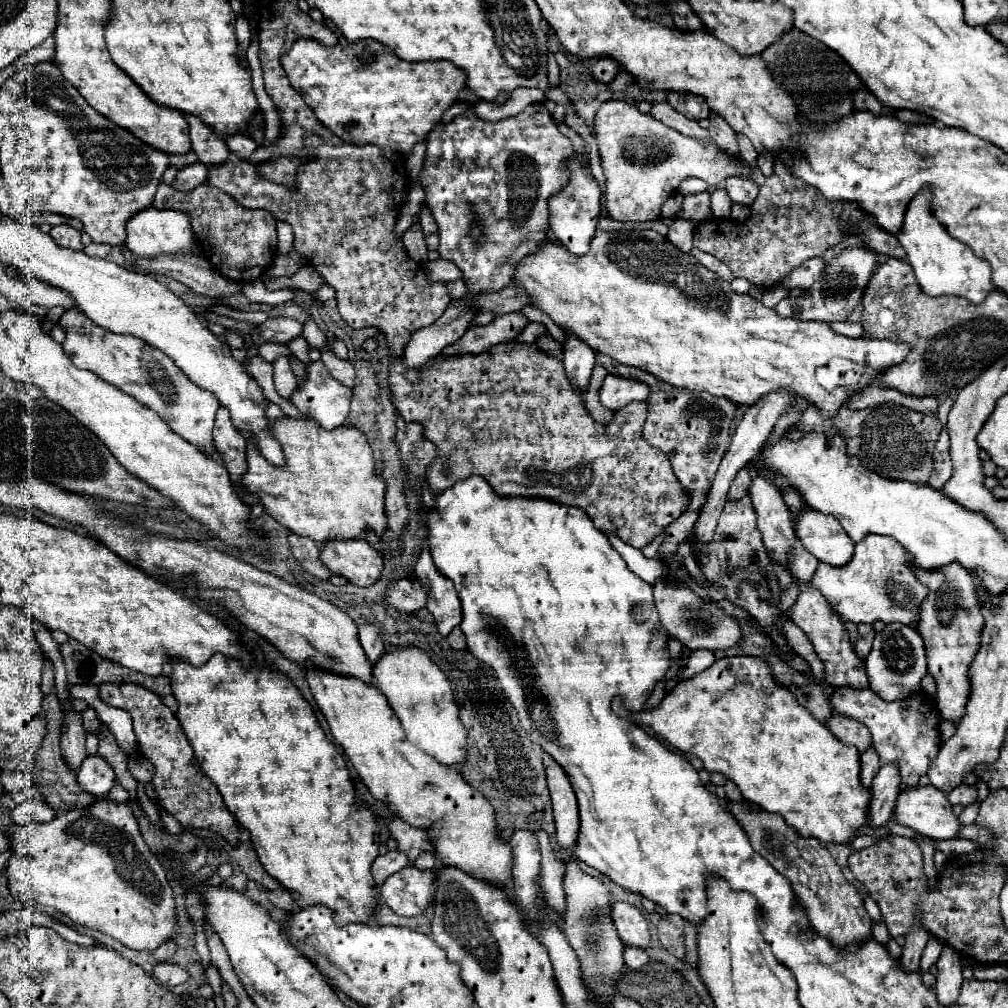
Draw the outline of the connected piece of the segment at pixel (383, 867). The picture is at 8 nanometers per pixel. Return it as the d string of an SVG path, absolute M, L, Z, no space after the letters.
M389 851L381 857L377 857L373 861L373 879L375 879L375 887L379 889L383 885L383 881L393 875L395 871L407 867L407 857L401 853L401 851Z

